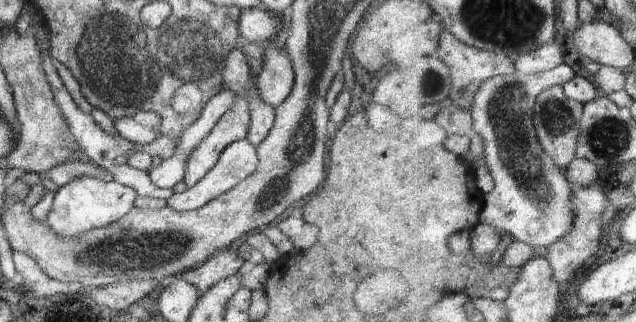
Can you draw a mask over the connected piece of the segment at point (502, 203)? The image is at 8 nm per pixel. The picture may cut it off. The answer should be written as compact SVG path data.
M562 64L544 73L533 74L519 71L513 75L495 77L482 85L472 111L472 131L478 132L484 139L486 164L495 180L495 188L487 195L485 210L481 212L482 223L494 225L503 232L512 233L516 240L530 243L535 249L552 247L554 243L566 239L566 235L574 231L577 210L574 205L576 190L571 185L566 171L558 167L556 159L550 157L550 153L542 147L534 118L540 95L554 85L570 83L576 76L576 71L570 65Z

